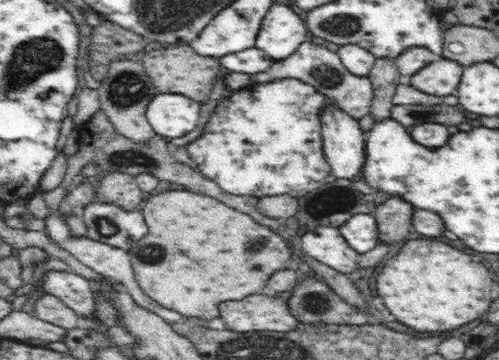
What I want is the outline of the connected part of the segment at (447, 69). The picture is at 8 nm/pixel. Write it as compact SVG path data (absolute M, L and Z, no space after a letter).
M442 57L440 60L429 63L411 75L412 87L438 97L448 97L458 91L462 79L463 65L457 61Z

